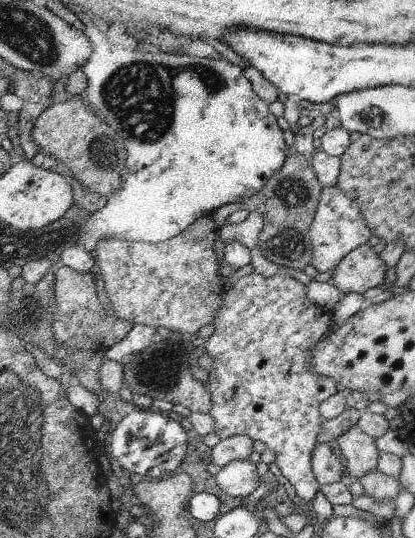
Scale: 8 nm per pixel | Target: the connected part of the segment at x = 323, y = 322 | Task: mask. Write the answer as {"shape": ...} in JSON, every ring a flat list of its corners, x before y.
{"shape":[[253,272,240,278,230,290,225,291,214,326,213,334,202,345,203,351,207,351,214,361,207,383,212,399,209,414,215,424,214,433,221,440,231,436,247,436,263,441,275,453,275,463,297,495,304,503,309,503,320,489,312,470,312,453,322,434,322,426,327,423,319,412,319,405,335,395,339,387,331,378,315,375,308,361,310,349,314,349,317,340,332,330,332,313,311,303,306,294,306,285,287,272,277,272,269,278]]}

